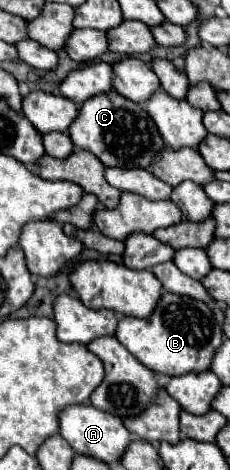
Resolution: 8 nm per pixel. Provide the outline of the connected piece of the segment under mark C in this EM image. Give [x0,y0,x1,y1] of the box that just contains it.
[69,93,167,169]

